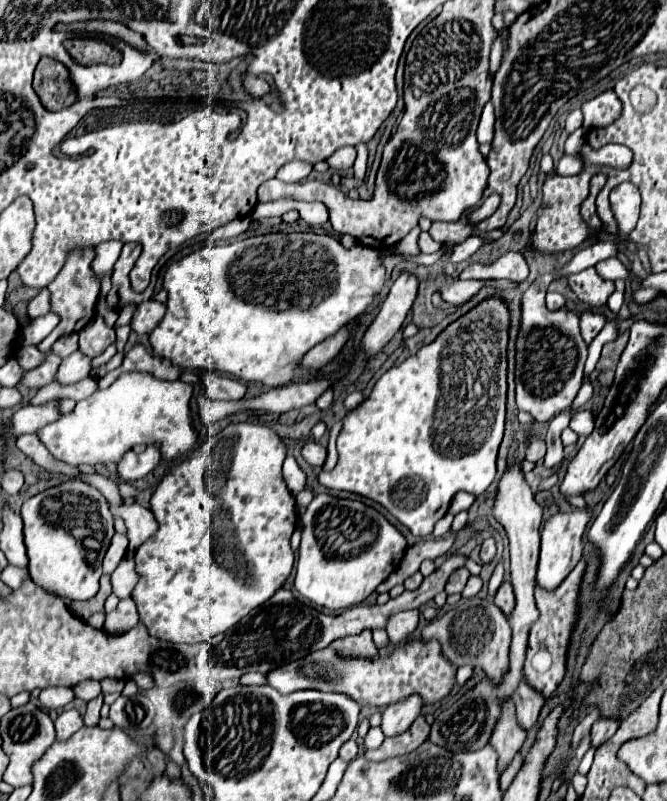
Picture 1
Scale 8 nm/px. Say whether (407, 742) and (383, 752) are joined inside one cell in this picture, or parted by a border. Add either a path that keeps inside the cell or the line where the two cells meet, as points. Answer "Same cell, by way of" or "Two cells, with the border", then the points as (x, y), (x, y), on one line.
Same cell, by way of (395, 751)

